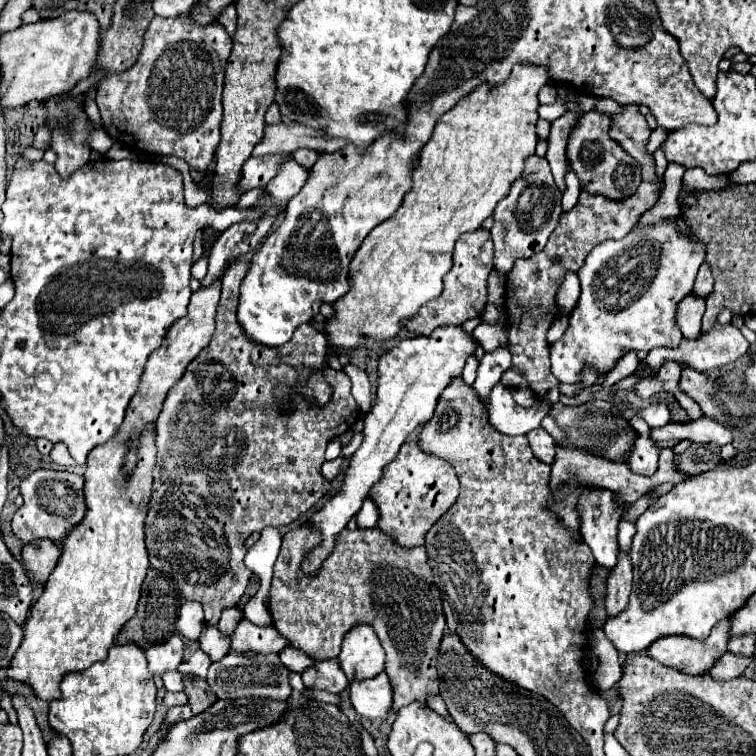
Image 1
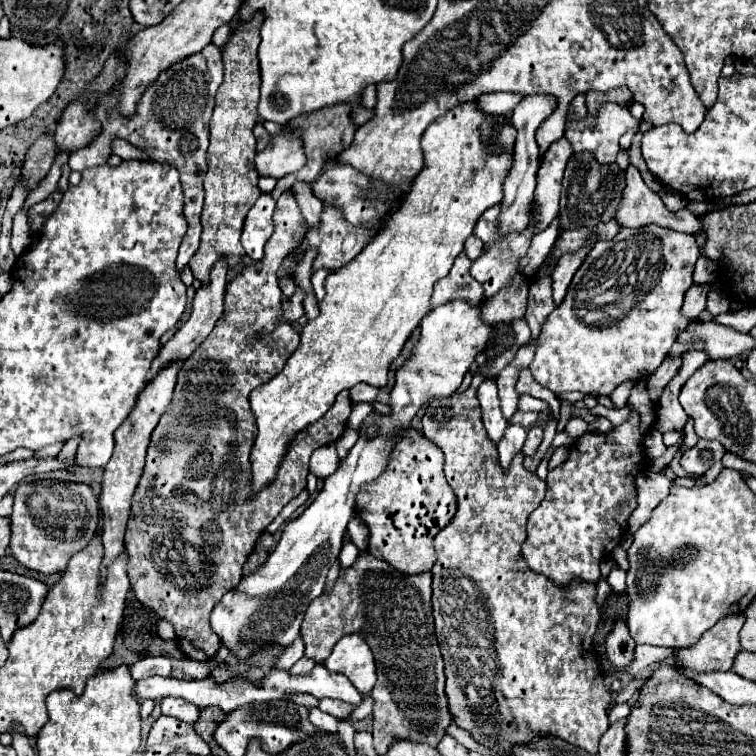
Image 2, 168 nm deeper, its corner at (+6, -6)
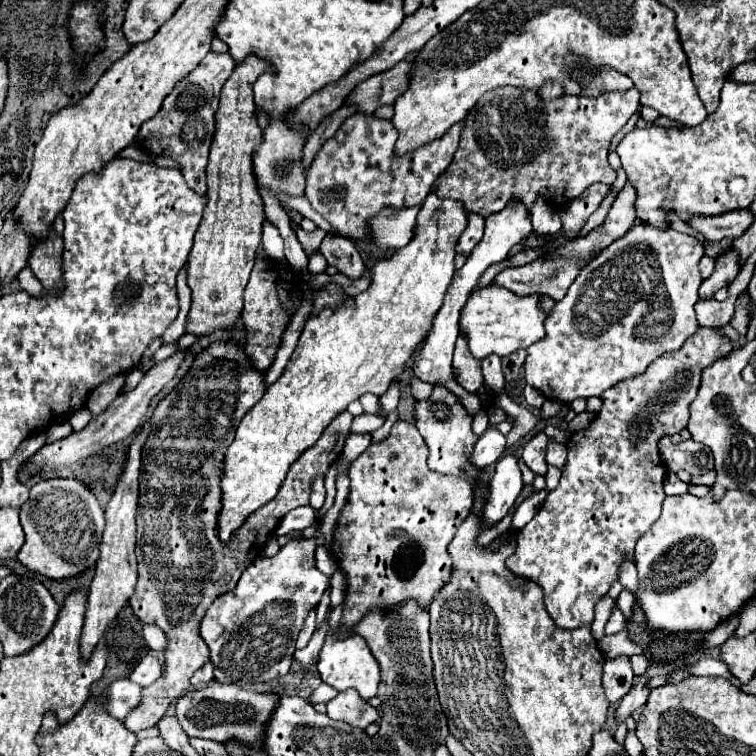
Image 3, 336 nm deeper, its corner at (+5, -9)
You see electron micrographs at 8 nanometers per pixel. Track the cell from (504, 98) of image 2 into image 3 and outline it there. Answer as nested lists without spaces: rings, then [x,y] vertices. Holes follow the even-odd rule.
[[[359,111],[347,117],[337,133],[327,139],[315,155],[311,167],[307,169],[305,197],[335,229],[347,237],[359,239],[361,243],[369,243],[367,219],[371,219],[373,213],[379,213],[379,209],[385,207],[405,209],[425,201],[435,179],[453,161],[461,125],[463,121],[429,145],[423,145],[407,155],[395,155],[395,141],[399,133],[391,121]]]

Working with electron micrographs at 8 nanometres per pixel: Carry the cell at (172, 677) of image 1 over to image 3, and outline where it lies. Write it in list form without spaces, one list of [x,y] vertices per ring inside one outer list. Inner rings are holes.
[[[117,679],[117,681],[113,681],[103,691],[105,711],[111,717],[115,717],[115,719],[127,717],[127,713],[139,703],[139,693],[141,693],[141,687],[135,685],[133,681],[129,681],[129,679]]]

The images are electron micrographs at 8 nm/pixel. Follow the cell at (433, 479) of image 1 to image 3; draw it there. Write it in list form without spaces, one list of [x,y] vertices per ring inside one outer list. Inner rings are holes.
[[[397,421],[383,443],[369,445],[369,449],[353,461],[349,479],[351,491],[339,513],[329,551],[347,577],[341,625],[351,631],[367,613],[377,609],[393,611],[409,599],[415,599],[419,607],[431,605],[435,593],[451,577],[451,555],[447,553],[447,545],[471,513],[473,487],[467,479],[433,473],[427,467],[427,445],[423,437],[415,425],[407,421]]]

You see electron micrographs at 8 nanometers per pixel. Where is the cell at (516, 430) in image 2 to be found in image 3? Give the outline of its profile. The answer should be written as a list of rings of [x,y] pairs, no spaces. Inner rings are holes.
[[[501,457],[495,467],[495,475],[489,485],[489,497],[483,507],[483,525],[493,527],[497,525],[507,513],[509,507],[515,503],[523,489],[521,471],[517,465],[517,457]]]

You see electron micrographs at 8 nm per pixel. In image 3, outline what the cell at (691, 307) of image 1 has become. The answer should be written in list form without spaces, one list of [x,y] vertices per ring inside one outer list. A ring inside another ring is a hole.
[[[729,249],[723,255],[719,255],[715,261],[713,275],[709,279],[705,279],[699,287],[701,299],[711,297],[721,287],[727,287],[739,275],[739,271],[741,271],[741,265],[739,265],[739,251],[737,249]]]

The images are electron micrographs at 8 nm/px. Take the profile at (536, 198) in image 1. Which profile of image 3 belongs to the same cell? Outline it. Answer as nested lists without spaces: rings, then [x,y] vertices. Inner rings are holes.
[[[477,213],[467,215],[467,227],[461,233],[459,241],[455,243],[455,251],[459,255],[467,255],[467,257],[471,255],[471,249],[475,249],[475,245],[483,237],[483,225],[485,225],[485,219],[481,215],[477,215]]]

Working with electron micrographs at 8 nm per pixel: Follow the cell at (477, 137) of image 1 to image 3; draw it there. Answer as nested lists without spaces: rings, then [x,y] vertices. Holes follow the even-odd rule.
[[[429,193],[421,211],[419,211],[419,227],[415,229],[415,237],[409,245],[395,251],[389,259],[379,261],[373,271],[371,287],[349,299],[343,309],[329,311],[325,309],[317,317],[309,317],[299,343],[283,369],[283,375],[265,389],[263,397],[245,413],[241,419],[235,441],[227,447],[223,459],[223,475],[221,475],[221,509],[217,517],[217,535],[223,545],[227,545],[231,533],[239,529],[245,519],[275,499],[283,479],[293,461],[301,457],[303,451],[313,447],[329,423],[347,409],[347,405],[359,399],[365,393],[373,393],[381,397],[389,383],[405,371],[405,365],[413,359],[415,349],[427,337],[431,329],[431,321],[443,303],[447,285],[455,273],[455,241],[459,233],[467,227],[467,213],[463,205],[453,199],[439,199],[435,193]]]

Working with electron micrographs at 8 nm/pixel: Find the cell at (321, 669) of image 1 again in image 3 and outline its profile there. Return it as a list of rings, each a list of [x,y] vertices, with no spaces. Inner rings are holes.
[[[355,689],[341,691],[335,699],[327,703],[327,715],[335,721],[347,721],[349,725],[365,729],[367,725],[375,723],[379,713],[375,707],[371,707],[367,701],[355,693]]]

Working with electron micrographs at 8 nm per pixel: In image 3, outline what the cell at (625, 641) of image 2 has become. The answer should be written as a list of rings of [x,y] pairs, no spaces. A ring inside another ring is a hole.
[[[627,657],[607,659],[603,665],[603,689],[609,703],[621,701],[633,681],[631,663]]]

